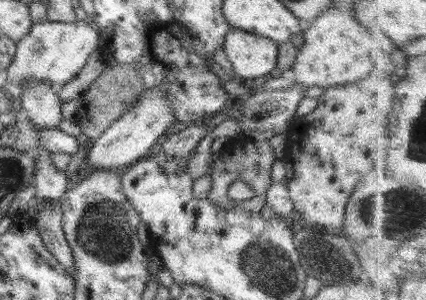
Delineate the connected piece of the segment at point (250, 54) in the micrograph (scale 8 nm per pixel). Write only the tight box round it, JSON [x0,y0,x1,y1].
[223,26,277,79]

